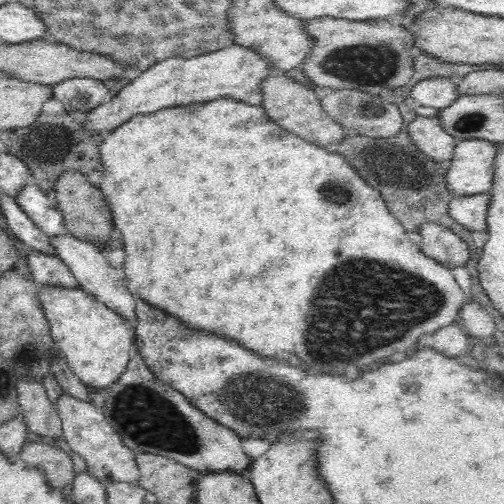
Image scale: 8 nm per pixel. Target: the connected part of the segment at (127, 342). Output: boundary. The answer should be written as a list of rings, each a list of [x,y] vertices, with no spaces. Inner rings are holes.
[[[34,284],[38,288],[38,297],[44,316],[50,325],[51,336],[56,343],[60,355],[67,361],[74,377],[93,388],[108,388],[126,371],[130,363],[131,350],[135,348],[135,324],[125,316],[120,316],[100,302],[95,296],[71,286],[52,286],[50,284]]]

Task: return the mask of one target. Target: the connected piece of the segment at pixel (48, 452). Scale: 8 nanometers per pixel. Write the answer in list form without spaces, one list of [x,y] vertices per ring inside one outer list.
[[[30,437],[22,446],[20,456],[28,470],[40,470],[52,488],[62,490],[73,484],[76,474],[72,457],[56,445]]]

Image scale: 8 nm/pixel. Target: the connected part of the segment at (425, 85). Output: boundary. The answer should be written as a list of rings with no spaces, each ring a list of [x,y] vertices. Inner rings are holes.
[[[432,77],[417,82],[410,92],[411,104],[415,106],[430,106],[436,110],[446,108],[456,100],[460,93],[456,91],[456,83],[448,77]]]

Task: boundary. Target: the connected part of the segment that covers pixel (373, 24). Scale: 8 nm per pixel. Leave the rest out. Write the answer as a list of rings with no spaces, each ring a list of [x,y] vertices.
[[[322,18],[304,22],[312,39],[312,50],[299,68],[313,85],[332,89],[354,89],[379,95],[382,88],[404,86],[411,78],[414,35],[407,26],[393,26],[386,19],[353,21]]]

